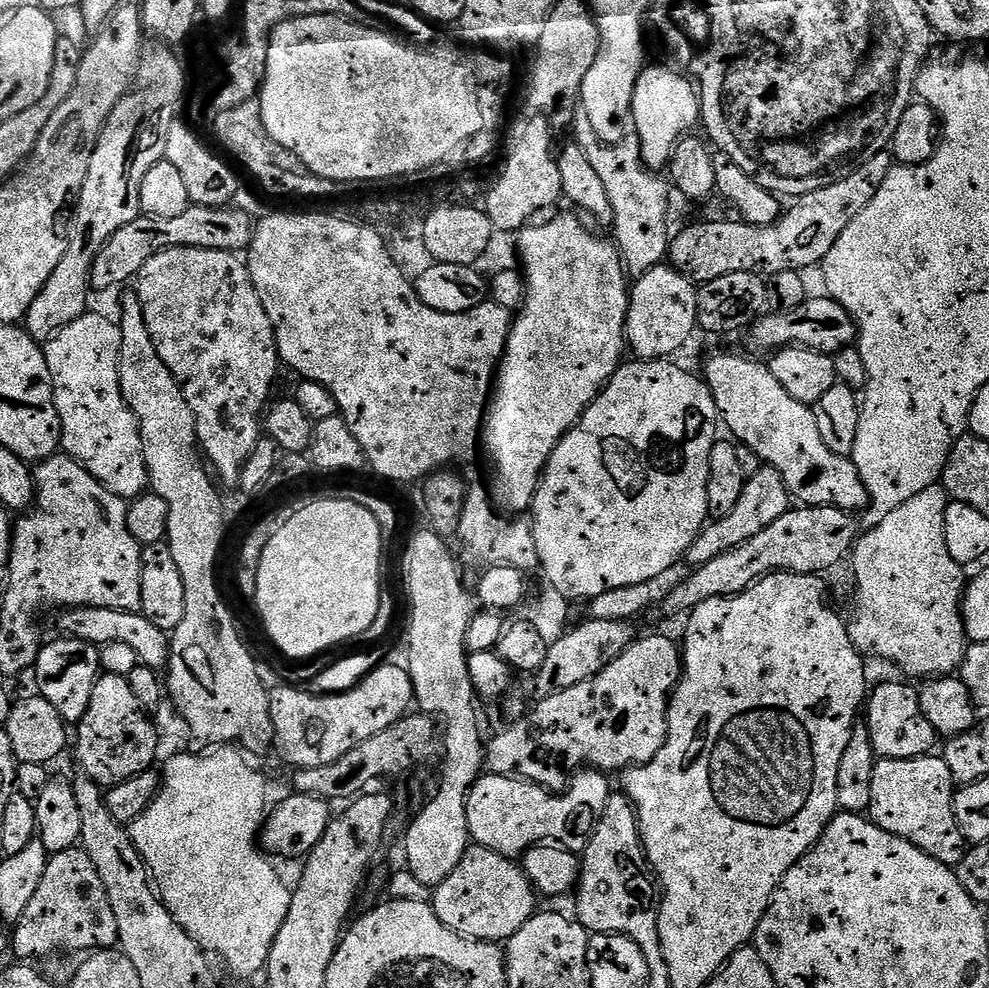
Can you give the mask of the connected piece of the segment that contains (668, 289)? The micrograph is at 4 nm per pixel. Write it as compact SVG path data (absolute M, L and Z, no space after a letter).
M667 263L659 264L654 270L650 270L646 274L635 277L634 283L630 288L630 295L628 298L628 327L626 329L626 344L629 349L632 348L637 357L642 360L663 360L665 358L672 358L676 351L687 342L692 336L692 331L697 331L698 321L696 315L698 314L698 288L691 280L687 280L681 272L676 271L675 268L669 266Z

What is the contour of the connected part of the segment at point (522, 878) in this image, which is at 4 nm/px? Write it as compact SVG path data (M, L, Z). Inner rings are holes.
M470 846L441 884L435 885L430 901L436 916L450 930L469 940L507 942L538 911L538 893L515 859L489 848Z

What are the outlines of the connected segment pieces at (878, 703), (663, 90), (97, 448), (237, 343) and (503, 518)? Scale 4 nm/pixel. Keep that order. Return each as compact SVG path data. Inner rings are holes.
M896 680L875 688L876 685L866 700L866 727L877 757L885 760L909 760L915 756L929 755L935 749L932 747L938 743L938 737L934 726L930 726L926 719L926 714L922 714L919 691L908 684L899 684Z
M645 67L634 90L634 132L640 138L644 162L653 170L664 170L669 167L672 155L676 153L681 140L702 120L702 105L697 85L683 71L672 68Z
M89 310L74 318L70 326L55 332L43 345L46 366L50 366L50 378L54 386L56 413L60 415L60 443L63 451L71 460L77 460L87 472L108 488L115 496L126 502L133 500L149 487L148 467L144 461L144 447L140 437L140 427L136 415L122 398L118 378L118 358L122 346L119 323L100 312Z
M167 248L142 266L134 291L142 302L146 330L154 338L158 358L166 362L166 370L174 374L190 410L194 410L197 445L214 472L216 467L215 475L235 485L246 458L262 439L262 413L269 403L276 371L282 368L274 326L266 318L266 310L262 310L247 263L237 253L226 250Z
M484 483L482 484L470 484L466 490L465 500L463 502L462 516L459 522L458 536L462 538L463 542L472 550L473 554L484 558L486 560L492 560L488 562L494 562L497 560L505 560L513 562L513 565L519 568L523 572L530 572L530 570L537 571L539 569L539 560L537 558L537 546L533 540L532 528L527 521L520 521L523 519L513 518L505 513L498 514L497 507L494 505L489 487Z

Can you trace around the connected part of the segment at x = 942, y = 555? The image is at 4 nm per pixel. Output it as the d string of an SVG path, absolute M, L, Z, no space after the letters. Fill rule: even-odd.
M940 484L922 490L910 502L898 506L894 514L882 518L878 526L867 529L857 539L851 553L852 576L856 579L856 621L848 624L848 633L857 652L873 652L897 664L908 676L935 678L952 674L964 662L966 633L962 601L966 587L965 569L946 550L946 510L948 492Z

